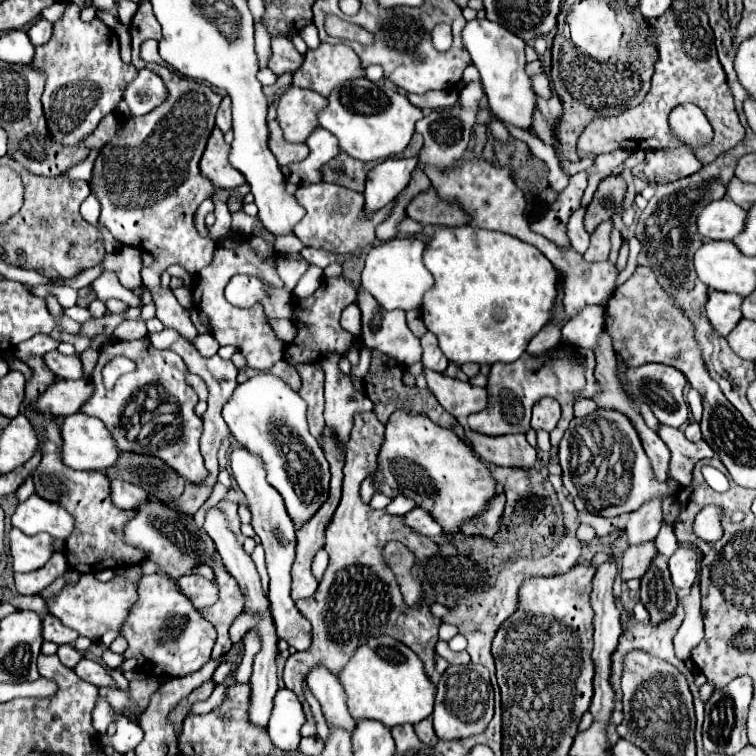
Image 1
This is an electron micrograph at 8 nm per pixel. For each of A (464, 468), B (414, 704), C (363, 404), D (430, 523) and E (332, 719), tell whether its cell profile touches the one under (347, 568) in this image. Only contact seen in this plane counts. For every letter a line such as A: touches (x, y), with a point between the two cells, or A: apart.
A: touches (379, 450)
B: touches (365, 641)
C: touches (352, 423)
D: touches (413, 529)
E: touches (324, 669)

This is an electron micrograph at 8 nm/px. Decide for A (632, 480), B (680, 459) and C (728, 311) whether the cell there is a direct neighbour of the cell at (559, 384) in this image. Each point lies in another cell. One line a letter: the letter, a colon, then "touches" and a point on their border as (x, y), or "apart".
A: touches (565, 431)
B: apart
C: apart

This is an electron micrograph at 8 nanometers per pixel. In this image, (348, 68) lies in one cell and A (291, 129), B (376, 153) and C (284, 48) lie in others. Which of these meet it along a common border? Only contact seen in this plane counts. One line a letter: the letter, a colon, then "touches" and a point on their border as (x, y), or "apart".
A: touches (310, 89)
B: touches (345, 82)
C: touches (300, 66)

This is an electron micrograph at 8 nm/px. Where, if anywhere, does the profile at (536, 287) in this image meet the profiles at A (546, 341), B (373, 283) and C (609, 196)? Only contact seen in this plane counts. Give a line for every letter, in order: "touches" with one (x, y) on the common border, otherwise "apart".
A: touches (536, 334)
B: touches (429, 272)
C: apart

